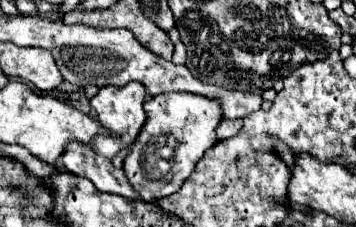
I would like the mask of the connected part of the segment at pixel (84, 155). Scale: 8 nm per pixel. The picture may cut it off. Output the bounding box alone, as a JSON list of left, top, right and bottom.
[62,141,140,199]

